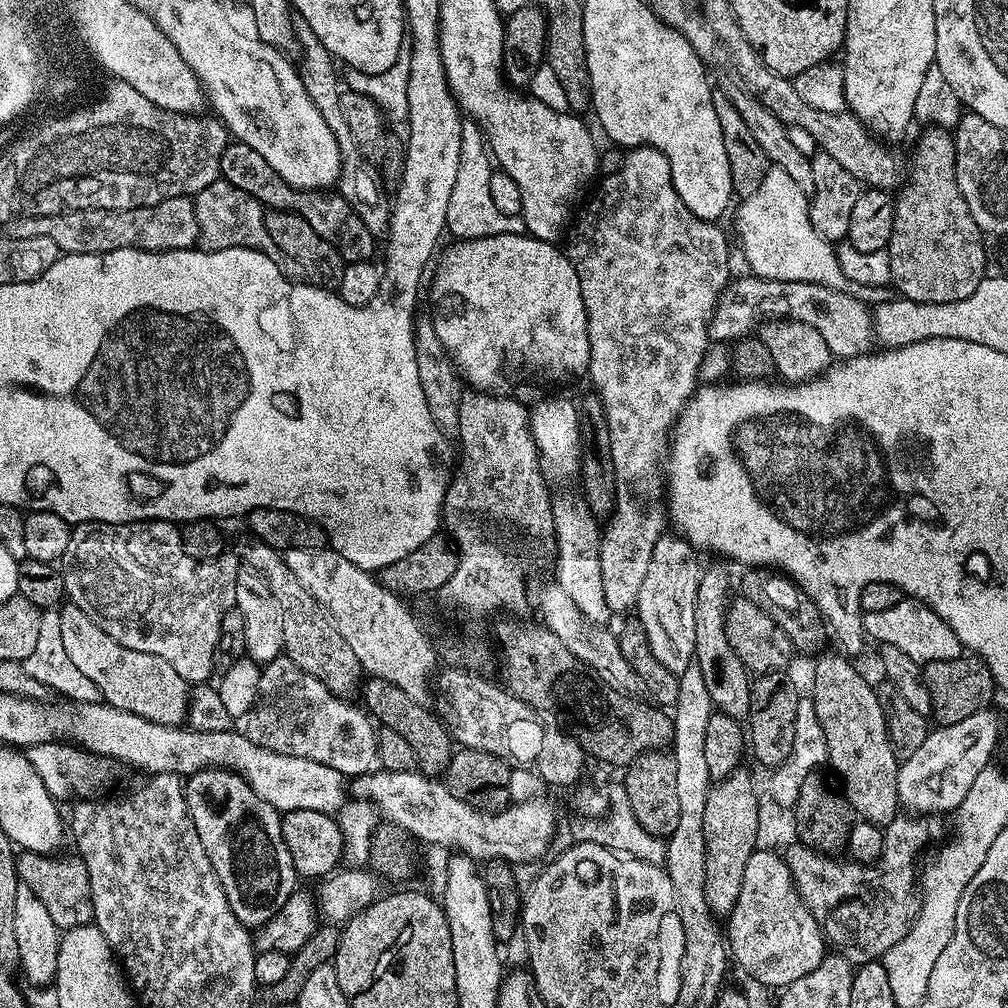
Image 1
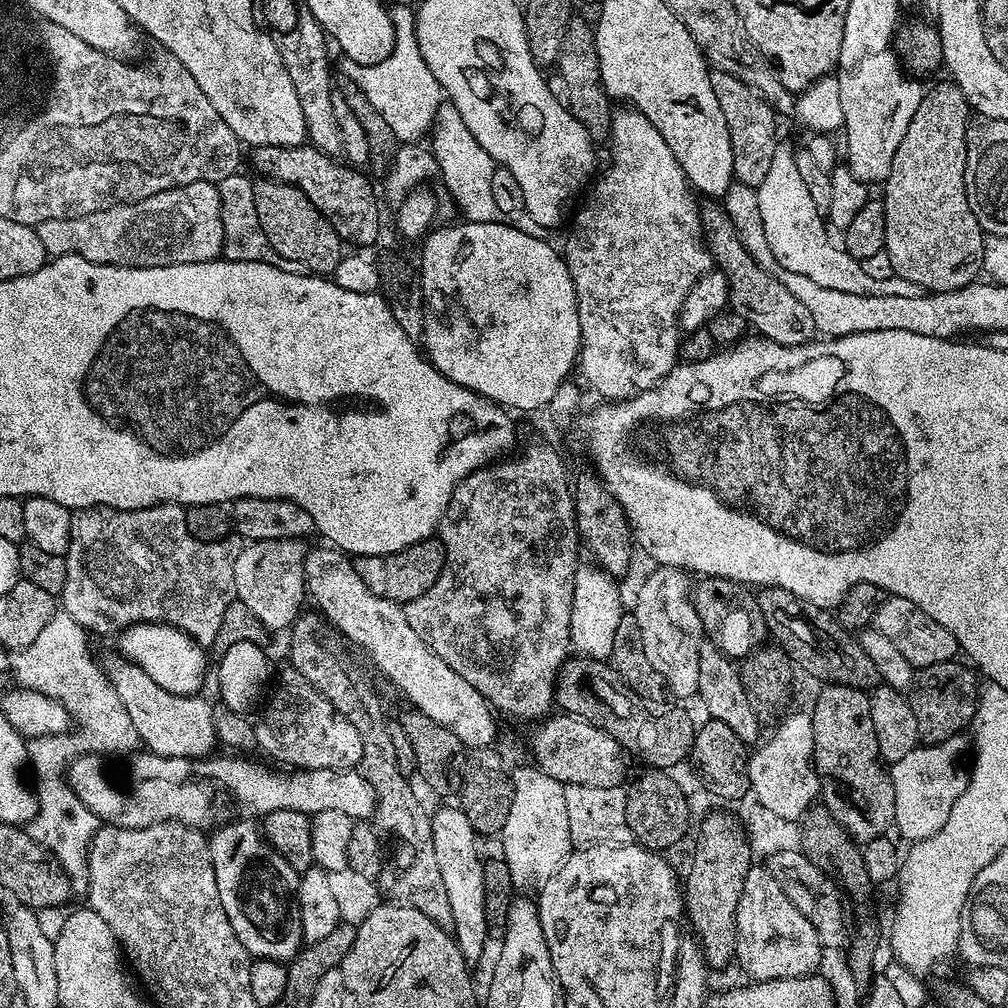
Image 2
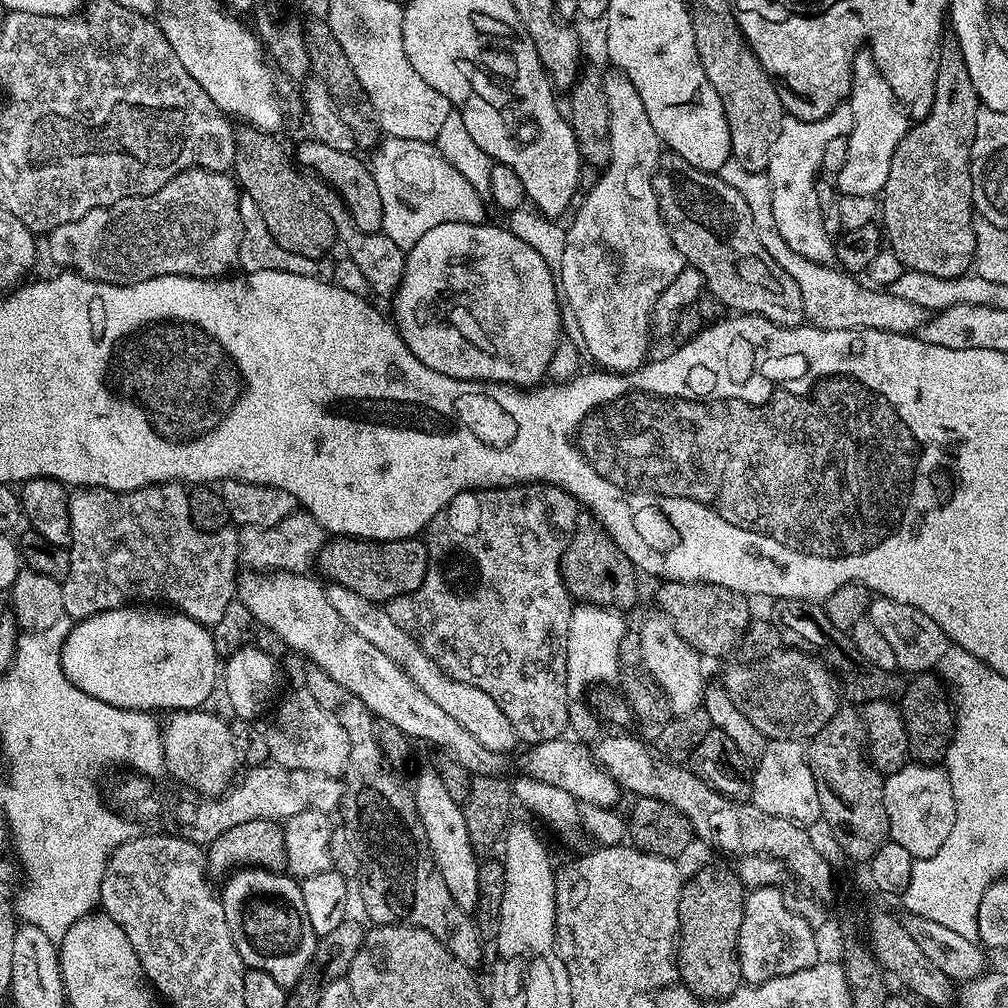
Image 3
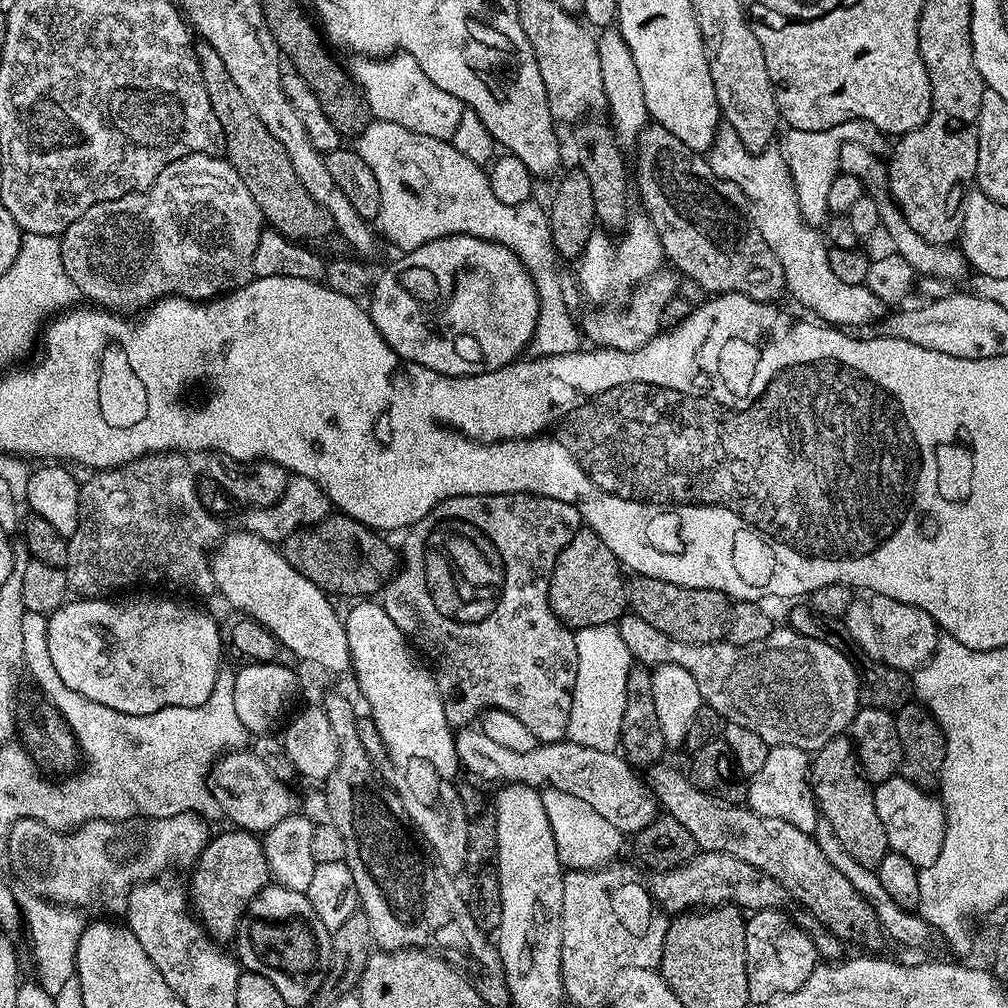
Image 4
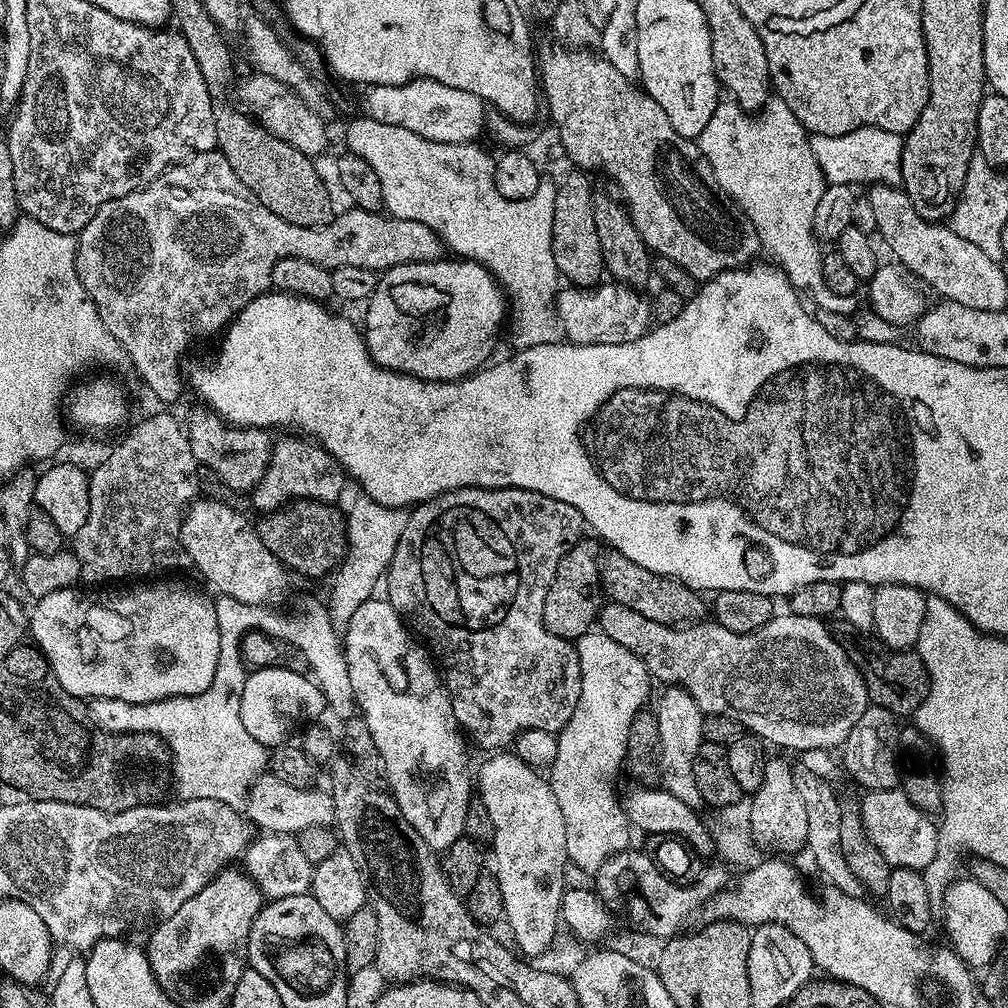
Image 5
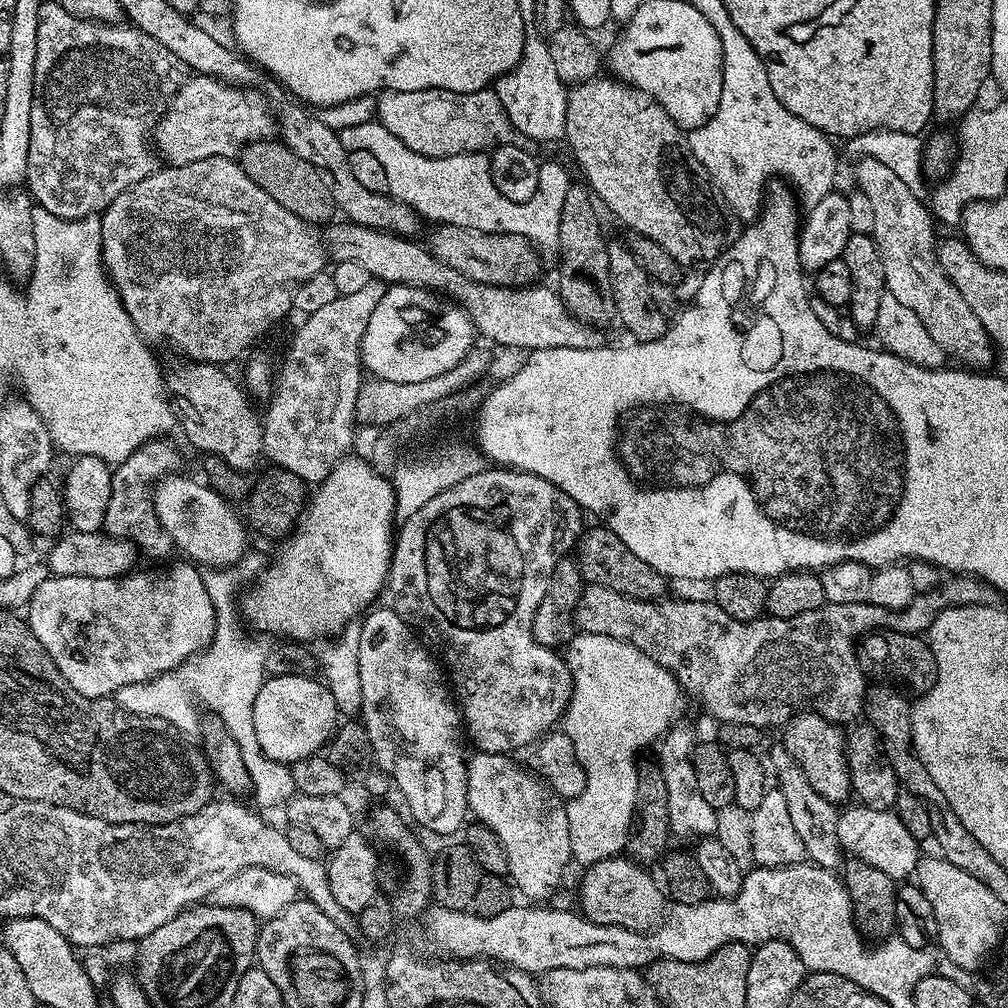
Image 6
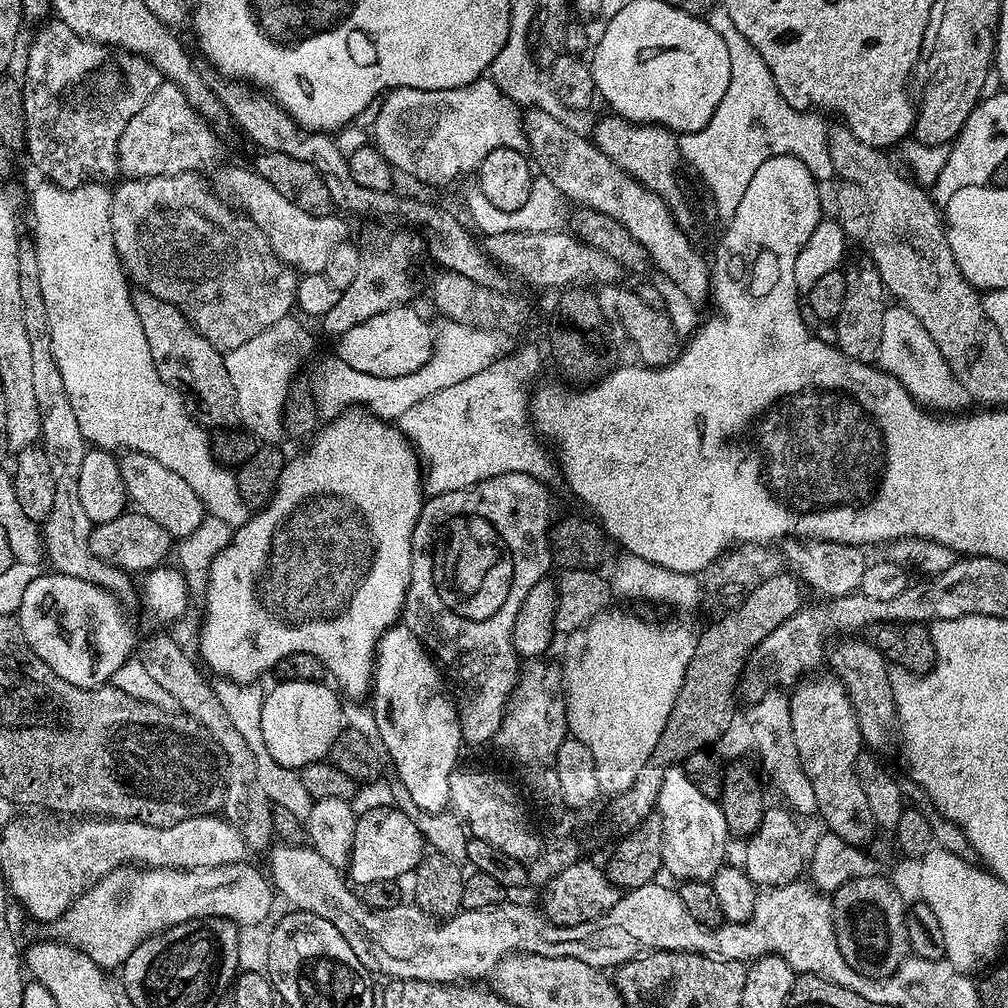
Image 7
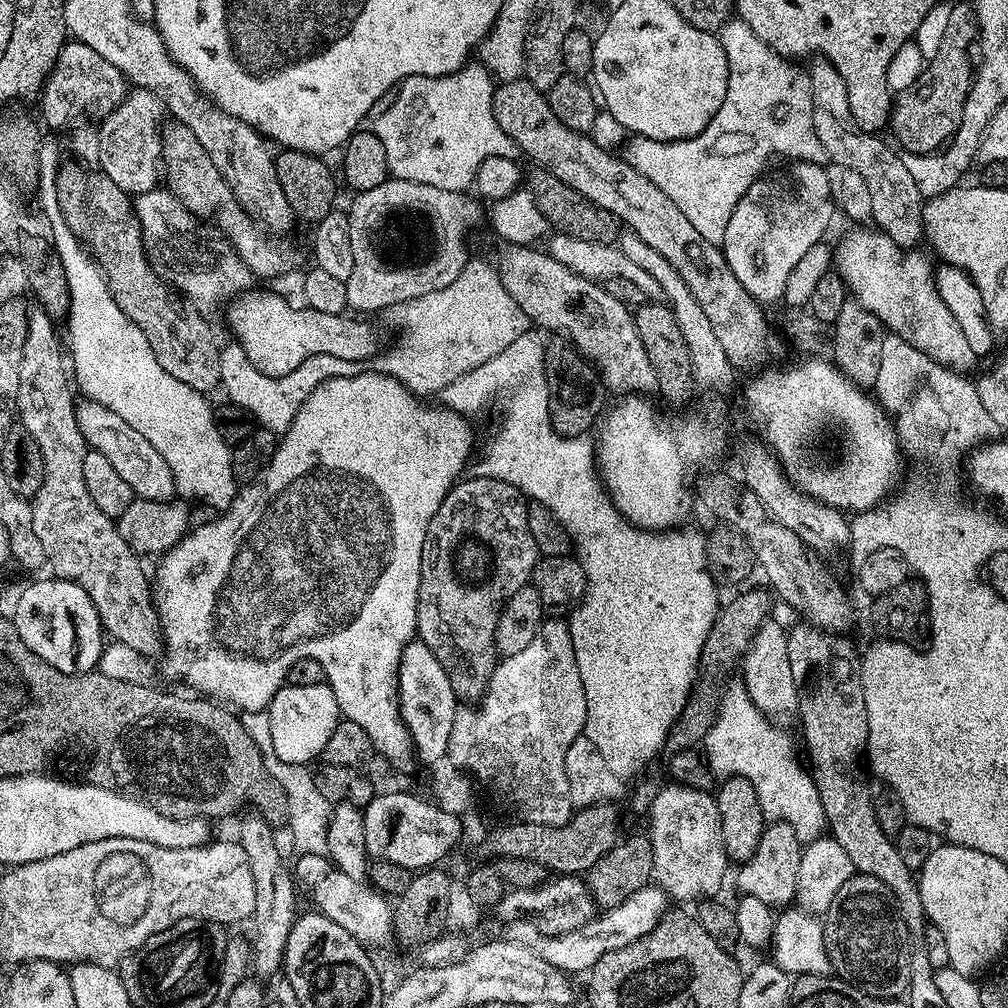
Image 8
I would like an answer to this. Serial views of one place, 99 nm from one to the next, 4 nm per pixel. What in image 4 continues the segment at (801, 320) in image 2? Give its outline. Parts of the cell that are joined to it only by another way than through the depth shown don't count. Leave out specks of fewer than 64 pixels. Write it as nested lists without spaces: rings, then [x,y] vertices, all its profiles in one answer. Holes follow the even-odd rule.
[[[653,123],[651,126],[645,128],[644,131],[640,133],[638,139],[635,141],[634,147],[636,147],[636,164],[634,160],[634,188],[635,191],[636,188],[638,191],[640,191],[640,200],[642,203],[644,203],[644,208],[642,208],[643,215],[647,216],[649,222],[654,226],[654,230],[656,231],[658,238],[662,242],[662,250],[664,251],[667,263],[671,265],[671,267],[675,269],[675,271],[679,273],[680,276],[689,276],[690,278],[694,278],[694,282],[698,282],[710,294],[719,294],[722,292],[737,292],[738,294],[742,294],[743,296],[749,296],[751,300],[757,300],[758,302],[762,302],[763,304],[770,304],[779,301],[779,296],[781,295],[783,297],[786,292],[784,271],[782,270],[782,266],[778,262],[778,258],[774,254],[774,250],[770,250],[770,246],[766,246],[766,242],[762,238],[760,229],[756,226],[754,213],[749,205],[748,199],[746,198],[746,194],[742,194],[742,190],[738,186],[734,186],[734,182],[726,182],[726,178],[718,178],[718,174],[714,174],[714,170],[710,165],[708,165],[707,159],[705,159],[705,157],[701,155],[701,153],[690,150],[690,146],[686,146],[686,142],[678,142],[678,138],[674,138],[674,134],[670,134],[670,130],[666,130],[662,125],[658,123]]]

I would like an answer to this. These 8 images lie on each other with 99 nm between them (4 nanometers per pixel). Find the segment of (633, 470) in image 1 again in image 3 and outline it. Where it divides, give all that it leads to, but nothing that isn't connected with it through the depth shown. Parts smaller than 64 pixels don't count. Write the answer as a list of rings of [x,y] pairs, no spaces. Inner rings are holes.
[[[619,70],[605,71],[604,85],[606,86],[606,102],[610,106],[610,154],[612,155],[612,162],[599,173],[597,184],[583,193],[584,202],[581,204],[580,209],[578,209],[579,206],[575,209],[575,212],[577,212],[576,217],[572,220],[572,225],[567,225],[566,246],[562,255],[562,264],[558,271],[558,288],[566,301],[567,308],[574,310],[575,317],[578,318],[578,324],[582,328],[582,335],[585,339],[584,348],[587,355],[589,352],[592,355],[593,362],[596,363],[593,365],[610,372],[632,372],[649,359],[648,340],[650,341],[652,311],[662,294],[662,290],[666,290],[666,286],[670,286],[670,282],[674,282],[674,278],[678,278],[678,274],[682,274],[682,270],[686,265],[678,246],[674,246],[672,234],[665,226],[660,213],[660,206],[654,188],[654,178],[656,177],[656,169],[660,167],[662,145],[654,126],[650,126],[650,117],[646,114],[646,106],[642,106],[642,94],[638,94],[638,90],[634,90],[634,82],[630,82],[628,75]]]

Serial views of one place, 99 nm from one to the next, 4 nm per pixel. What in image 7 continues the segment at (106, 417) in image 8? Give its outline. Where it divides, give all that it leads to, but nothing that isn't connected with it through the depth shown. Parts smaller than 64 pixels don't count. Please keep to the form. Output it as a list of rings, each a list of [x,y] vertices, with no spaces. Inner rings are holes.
[[[125,451],[119,461],[128,499],[142,515],[158,522],[173,538],[183,538],[197,530],[206,517],[204,503],[198,498],[198,494],[194,494],[194,490],[190,490],[189,484],[183,478],[174,474],[174,470],[162,466],[158,458],[150,458],[141,452]]]

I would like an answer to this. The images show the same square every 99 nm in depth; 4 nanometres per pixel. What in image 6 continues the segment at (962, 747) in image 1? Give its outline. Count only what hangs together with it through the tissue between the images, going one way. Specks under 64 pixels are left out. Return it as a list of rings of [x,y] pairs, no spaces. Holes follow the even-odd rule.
[[[863,806],[855,807],[845,807],[840,812],[840,817],[838,818],[838,842],[841,849],[851,859],[861,860],[870,866],[874,866],[877,870],[882,870],[882,874],[886,874],[891,880],[897,882],[907,881],[915,873],[916,866],[922,859],[922,851],[920,852],[921,845],[914,838],[914,834],[910,834],[910,830],[906,830],[906,826],[902,826],[902,818],[898,818],[895,811],[870,810]]]

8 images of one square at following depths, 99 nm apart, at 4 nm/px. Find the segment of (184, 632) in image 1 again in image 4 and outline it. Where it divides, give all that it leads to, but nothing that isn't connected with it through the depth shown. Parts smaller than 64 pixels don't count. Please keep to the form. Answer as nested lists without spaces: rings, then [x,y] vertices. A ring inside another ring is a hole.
[[[154,452],[151,456],[143,456],[129,464],[123,464],[120,468],[106,468],[96,470],[91,473],[92,476],[87,481],[83,481],[80,489],[80,525],[78,530],[68,540],[68,562],[66,571],[68,573],[69,589],[80,598],[108,598],[113,594],[123,593],[126,590],[136,590],[139,584],[165,584],[168,588],[185,588],[188,592],[197,592],[198,595],[204,596],[207,592],[210,594],[216,592],[216,583],[212,573],[212,562],[210,553],[216,545],[224,539],[226,528],[219,524],[221,522],[215,515],[204,508],[198,498],[196,482],[198,472],[192,469],[192,464],[187,455],[183,452]]]

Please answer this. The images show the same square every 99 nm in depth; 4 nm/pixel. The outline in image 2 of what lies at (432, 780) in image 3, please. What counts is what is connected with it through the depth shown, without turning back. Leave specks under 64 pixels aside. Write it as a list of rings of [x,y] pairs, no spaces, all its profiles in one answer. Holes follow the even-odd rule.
[[[459,806],[440,808],[431,813],[434,834],[434,858],[438,858],[438,870],[442,870],[442,882],[446,886],[446,898],[450,898],[452,915],[451,933],[462,950],[465,960],[475,962],[484,952],[484,943],[490,940],[486,926],[482,870],[484,860],[476,849],[478,834],[470,826],[470,818]]]

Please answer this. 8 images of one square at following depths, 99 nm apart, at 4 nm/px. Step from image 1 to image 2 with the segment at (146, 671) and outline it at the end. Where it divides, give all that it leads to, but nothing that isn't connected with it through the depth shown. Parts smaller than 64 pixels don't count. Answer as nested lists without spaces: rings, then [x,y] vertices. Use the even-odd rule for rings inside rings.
[[[117,659],[106,664],[106,675],[108,681],[114,686],[118,698],[122,698],[122,706],[126,706],[126,714],[130,714],[130,722],[134,722],[134,730],[140,736],[140,744],[147,751],[159,756],[204,758],[211,753],[208,751],[212,747],[217,747],[218,741],[214,730],[214,718],[212,717],[214,708],[213,705],[210,706],[203,700],[203,695],[183,696],[182,694],[174,694],[170,690],[158,686],[158,682],[154,682],[154,678],[150,678],[150,674],[146,674],[146,670],[142,670],[131,660]]]

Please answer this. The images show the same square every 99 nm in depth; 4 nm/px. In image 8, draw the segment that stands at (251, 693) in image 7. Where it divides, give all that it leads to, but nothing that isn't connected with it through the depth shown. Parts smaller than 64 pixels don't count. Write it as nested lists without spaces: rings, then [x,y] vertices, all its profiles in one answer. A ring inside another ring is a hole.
[[[264,712],[251,713],[250,718],[244,720],[244,725],[262,754],[266,770],[279,782],[282,790],[286,790],[292,844],[297,848],[297,853],[325,855],[328,851],[328,823],[332,817],[333,805],[329,804],[326,798],[322,798],[322,793],[319,792],[316,785],[315,775],[305,765],[282,762],[282,758],[278,758],[278,754],[274,754],[270,722]]]

